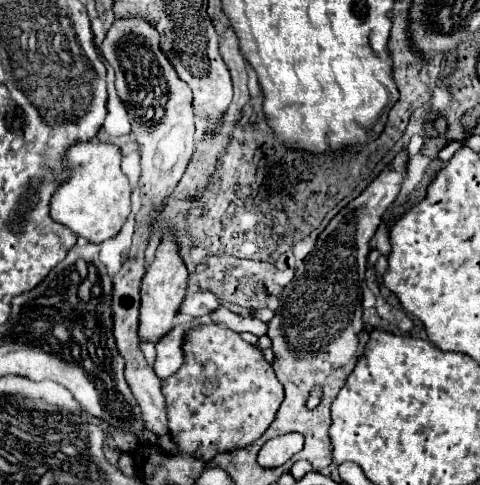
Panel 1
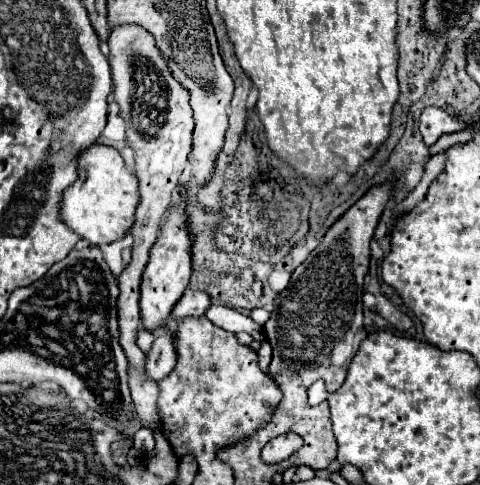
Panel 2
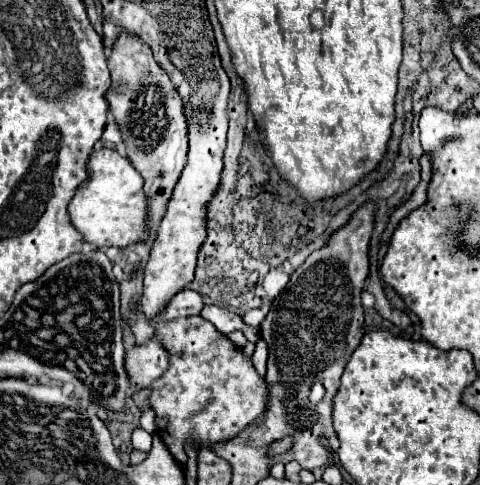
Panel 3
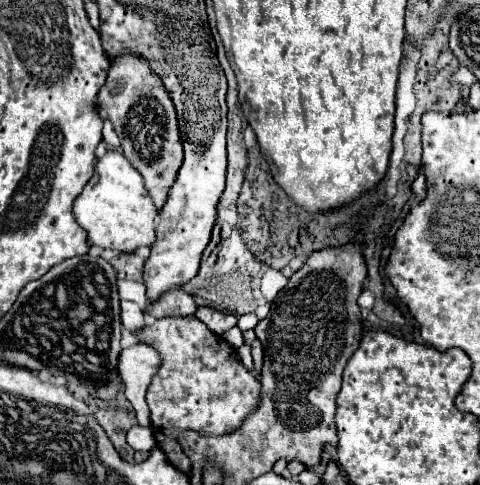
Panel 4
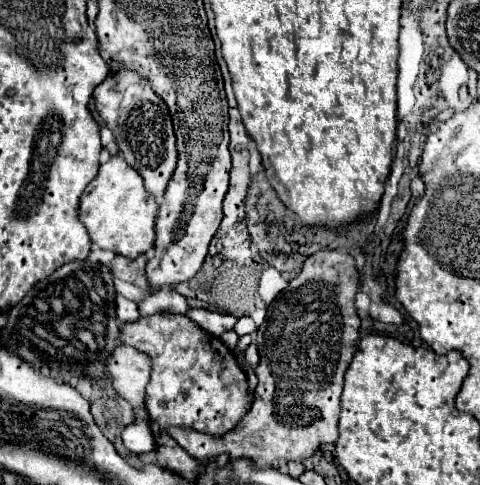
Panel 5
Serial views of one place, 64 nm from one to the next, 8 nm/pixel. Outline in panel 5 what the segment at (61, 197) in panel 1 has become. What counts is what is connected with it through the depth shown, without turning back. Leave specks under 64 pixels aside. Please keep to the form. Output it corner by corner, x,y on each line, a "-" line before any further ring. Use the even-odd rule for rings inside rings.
112,156
100,166
98,176
86,186
80,200
80,222
88,228
92,242
126,258
136,258
154,248
154,220
158,204
146,192
142,176
132,170
120,156

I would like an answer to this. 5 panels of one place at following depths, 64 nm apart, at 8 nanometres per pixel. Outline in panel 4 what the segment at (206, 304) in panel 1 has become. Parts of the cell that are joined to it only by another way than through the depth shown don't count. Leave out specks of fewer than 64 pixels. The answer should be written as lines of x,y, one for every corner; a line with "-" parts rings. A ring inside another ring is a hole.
168,290
164,296
160,296
156,302
148,304
144,314
152,318
164,318
164,316
190,316
196,312
194,296
188,296
184,290

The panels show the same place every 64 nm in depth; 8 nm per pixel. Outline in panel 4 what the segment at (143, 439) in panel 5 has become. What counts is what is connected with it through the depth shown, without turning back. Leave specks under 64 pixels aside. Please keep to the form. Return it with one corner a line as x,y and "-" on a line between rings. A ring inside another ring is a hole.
132,426
126,434
126,442
134,448
134,450
140,450
140,452
150,452
156,442
154,442
154,436
152,436
152,430
150,428
144,428
144,426

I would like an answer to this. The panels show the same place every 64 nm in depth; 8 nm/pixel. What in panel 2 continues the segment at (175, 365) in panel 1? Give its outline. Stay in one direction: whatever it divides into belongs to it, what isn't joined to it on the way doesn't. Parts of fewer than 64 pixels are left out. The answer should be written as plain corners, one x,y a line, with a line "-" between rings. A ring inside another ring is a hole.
162,332
152,342
150,352
146,352
146,364
144,364
146,376
150,376
152,380
158,382
172,372
174,364
176,364
176,348
172,342
172,334

